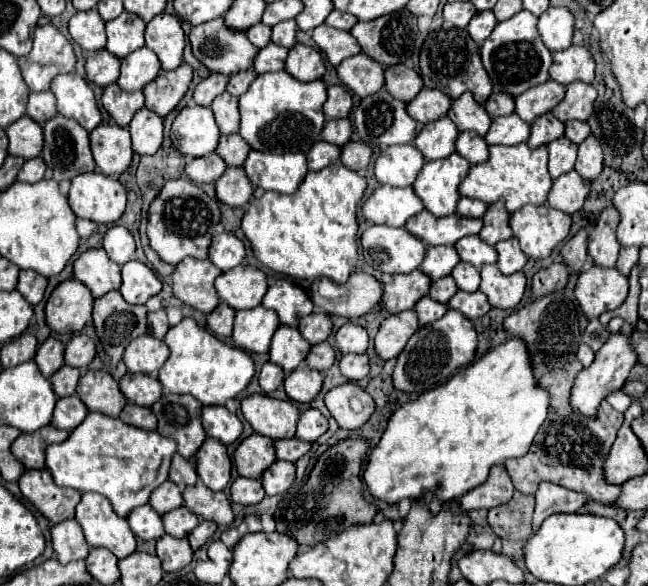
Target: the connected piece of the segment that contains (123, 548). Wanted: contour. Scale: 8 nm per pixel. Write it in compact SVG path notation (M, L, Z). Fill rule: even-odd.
M96 492L82 494L76 508L76 520L80 522L92 548L108 548L116 554L116 558L126 558L136 550L134 532L124 518L114 514L114 508L106 496Z

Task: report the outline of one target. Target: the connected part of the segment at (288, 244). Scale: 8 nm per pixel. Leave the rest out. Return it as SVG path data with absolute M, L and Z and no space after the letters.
M342 162L322 168L318 172L308 172L304 182L294 194L266 192L262 198L250 200L250 206L242 218L242 230L250 240L256 258L274 272L290 278L314 280L330 278L336 284L344 284L358 260L358 216L356 208L364 196L368 182L354 170L348 170Z

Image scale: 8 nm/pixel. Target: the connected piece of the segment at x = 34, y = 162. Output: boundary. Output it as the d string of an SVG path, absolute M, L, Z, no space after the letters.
M38 156L38 158L30 158L24 162L22 170L18 172L18 180L20 182L38 182L44 178L44 172L46 172L46 164L44 160Z

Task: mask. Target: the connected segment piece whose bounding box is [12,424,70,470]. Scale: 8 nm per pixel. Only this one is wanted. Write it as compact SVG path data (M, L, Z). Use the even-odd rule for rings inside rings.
M48 424L46 428L40 428L38 432L20 434L18 440L14 440L14 444L12 444L12 452L14 452L14 456L18 456L18 460L22 460L22 464L26 468L44 470L46 446L50 446L54 442L64 442L68 436L70 436L68 430L58 430L52 424Z

